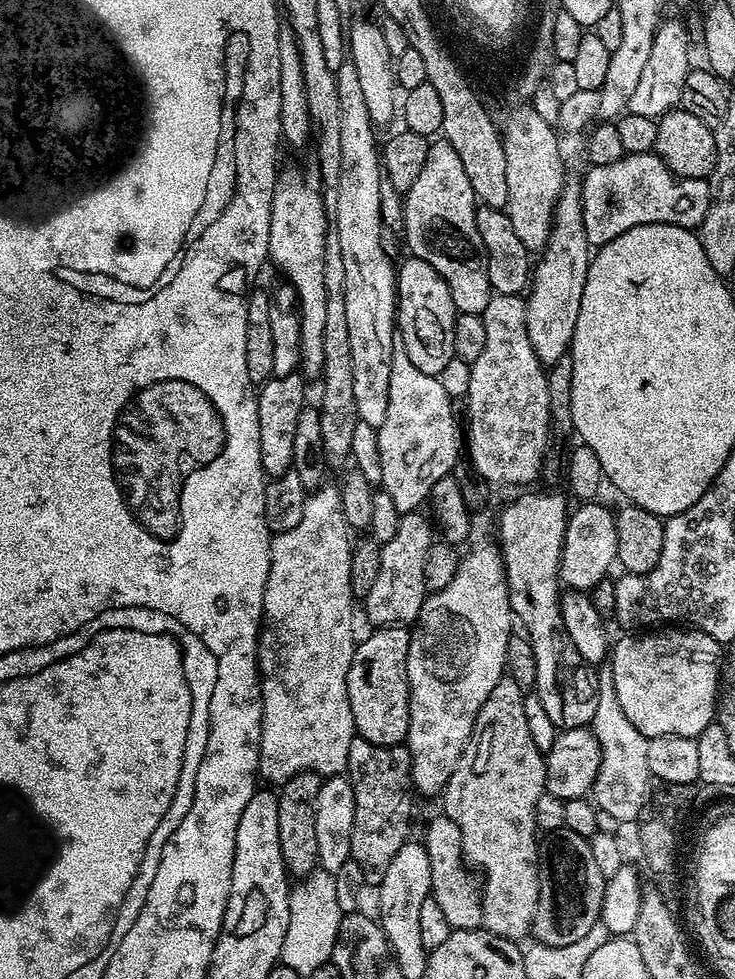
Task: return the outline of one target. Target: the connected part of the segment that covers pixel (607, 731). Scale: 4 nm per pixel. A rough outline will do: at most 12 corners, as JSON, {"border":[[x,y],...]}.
{"border":[[599,669],[590,727],[600,765],[590,796],[621,825],[648,800],[648,737]]}

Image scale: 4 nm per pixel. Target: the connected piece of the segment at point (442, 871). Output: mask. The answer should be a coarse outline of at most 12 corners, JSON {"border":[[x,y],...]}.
{"border":[[437,814],[422,843],[430,899],[457,932],[484,923],[462,830]]}

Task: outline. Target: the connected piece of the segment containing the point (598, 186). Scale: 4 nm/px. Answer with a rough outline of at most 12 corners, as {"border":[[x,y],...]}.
{"border":[[652,152],[582,176],[582,218],[599,246],[643,224],[699,229],[707,179]]}

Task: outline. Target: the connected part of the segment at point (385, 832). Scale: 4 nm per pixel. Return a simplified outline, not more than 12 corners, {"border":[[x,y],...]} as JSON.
{"border":[[350,742],[351,859],[378,886],[412,824],[404,744]]}

